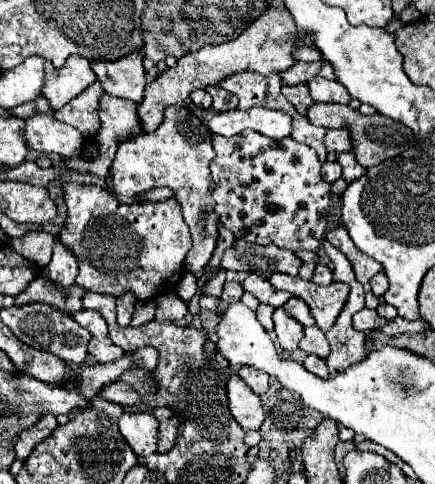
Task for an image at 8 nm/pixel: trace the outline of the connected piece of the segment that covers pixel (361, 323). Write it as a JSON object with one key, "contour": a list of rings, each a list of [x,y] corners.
{"contour":[[[364,307],[362,311],[358,311],[354,315],[354,327],[358,331],[372,331],[372,329],[378,329],[378,327],[384,327],[388,321],[384,321],[384,317],[380,317],[374,309],[368,309]]]}

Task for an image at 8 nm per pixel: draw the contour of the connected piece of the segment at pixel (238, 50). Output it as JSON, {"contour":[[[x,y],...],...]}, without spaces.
{"contour":[[[270,7],[266,9],[240,37],[234,41],[222,43],[222,45],[204,45],[196,53],[188,53],[178,59],[174,67],[168,67],[162,71],[152,83],[146,85],[144,99],[138,105],[140,111],[140,121],[144,125],[144,131],[150,133],[160,127],[164,121],[164,111],[172,105],[176,107],[186,107],[190,101],[190,93],[194,89],[206,89],[208,85],[218,85],[226,77],[242,71],[256,71],[260,75],[270,75],[270,73],[280,73],[292,67],[292,35],[296,35],[296,23],[292,21],[292,15],[288,9],[280,7]]]}

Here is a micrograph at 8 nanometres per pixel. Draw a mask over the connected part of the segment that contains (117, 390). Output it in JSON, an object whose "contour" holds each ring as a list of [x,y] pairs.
{"contour":[[[114,381],[114,383],[104,385],[98,395],[102,399],[106,399],[110,403],[118,403],[118,405],[134,405],[138,401],[138,393],[134,391],[134,387],[124,381]]]}

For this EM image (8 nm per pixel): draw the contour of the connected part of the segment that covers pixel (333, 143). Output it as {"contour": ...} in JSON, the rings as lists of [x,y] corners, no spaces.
{"contour":[[[340,127],[340,129],[328,129],[326,131],[326,149],[328,151],[350,151],[352,149],[352,137],[350,137],[350,129],[348,127]]]}

